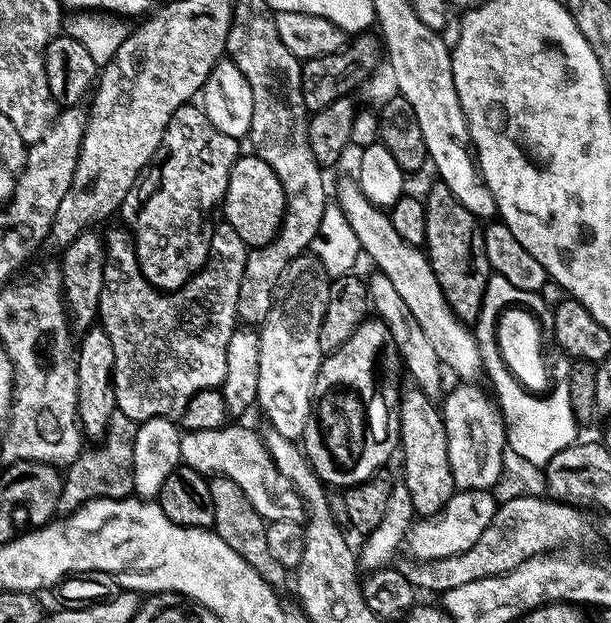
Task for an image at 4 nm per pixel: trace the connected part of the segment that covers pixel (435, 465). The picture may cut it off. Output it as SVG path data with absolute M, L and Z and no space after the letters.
M414 387L404 388L399 399L399 449L401 457L403 453L405 492L410 495L416 514L438 513L455 489L447 458L447 432L440 406Z

